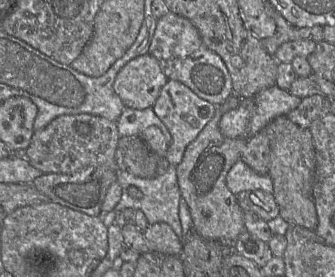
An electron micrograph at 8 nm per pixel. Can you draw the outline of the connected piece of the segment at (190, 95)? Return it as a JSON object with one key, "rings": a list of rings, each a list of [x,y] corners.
{"rings":[[[168,79],[162,87],[152,108],[171,134],[172,140],[165,157],[170,165],[175,167],[181,163],[187,146],[197,138],[217,111],[217,106],[200,98],[183,83],[172,79]]]}

